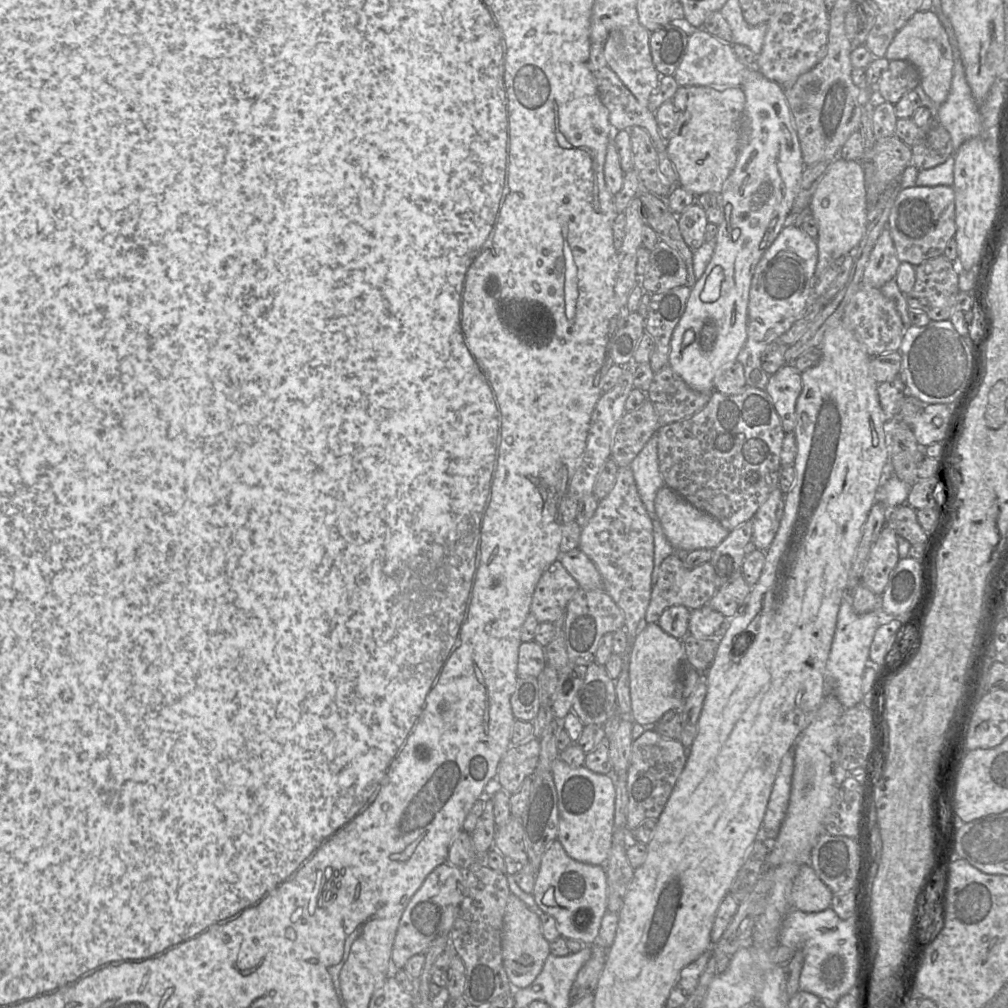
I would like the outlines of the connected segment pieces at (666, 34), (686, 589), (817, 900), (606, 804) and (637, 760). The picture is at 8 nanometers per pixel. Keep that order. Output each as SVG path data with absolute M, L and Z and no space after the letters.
M669 23L650 34L650 51L660 76L674 76L686 52L689 35Z
M671 554L661 563L658 580L652 586L645 622L657 623L663 611L671 606L682 605L689 610L701 608L708 604L716 591L715 571L710 562L687 569L677 555Z
M807 863L800 867L791 891L791 908L803 912L819 912L831 906L833 893Z
M559 757L552 763L552 774L559 810L557 839L572 859L586 864L601 865L605 869L614 832L614 780L608 774L592 772L585 766L571 767Z
M653 728L633 741L627 771L629 830L634 830L647 818L659 818L686 764L684 748L679 740L664 738Z

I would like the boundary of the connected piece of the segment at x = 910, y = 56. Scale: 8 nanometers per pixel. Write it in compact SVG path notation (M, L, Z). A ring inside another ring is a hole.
M933 10L917 11L897 30L886 50L885 58L889 61L905 60L913 64L919 73L919 84L930 100L936 105L941 105L946 100L953 75L953 48L945 28Z

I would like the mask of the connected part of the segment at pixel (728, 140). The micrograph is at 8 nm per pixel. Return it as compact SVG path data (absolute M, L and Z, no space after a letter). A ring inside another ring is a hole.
M690 85L678 87L672 98L676 110L676 126L672 137L667 141L667 153L678 174L679 185L683 186L694 195L700 195L704 192L721 193L724 182L733 171L739 152L743 146L743 125L745 117L746 97L741 86L721 86L721 85Z

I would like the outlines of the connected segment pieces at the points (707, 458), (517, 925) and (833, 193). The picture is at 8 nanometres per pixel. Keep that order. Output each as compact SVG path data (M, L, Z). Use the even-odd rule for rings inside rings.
M746 386L741 393L735 395L723 395L717 391L713 391L708 403L703 409L687 419L661 426L658 429L659 470L667 487L681 495L697 509L714 517L725 529L731 531L744 522L751 520L759 507L768 498L769 494L779 487L779 476L781 471L780 454L782 452L785 434L780 417L766 391L749 386Z
M511 893L503 918L502 958L504 969L513 988L525 988L536 979L550 954L549 945L550 942L542 933L539 916Z
M842 157L832 160L812 196L809 209L818 225L815 276L819 280L831 264L835 264L858 245L865 232L868 201L861 162Z

